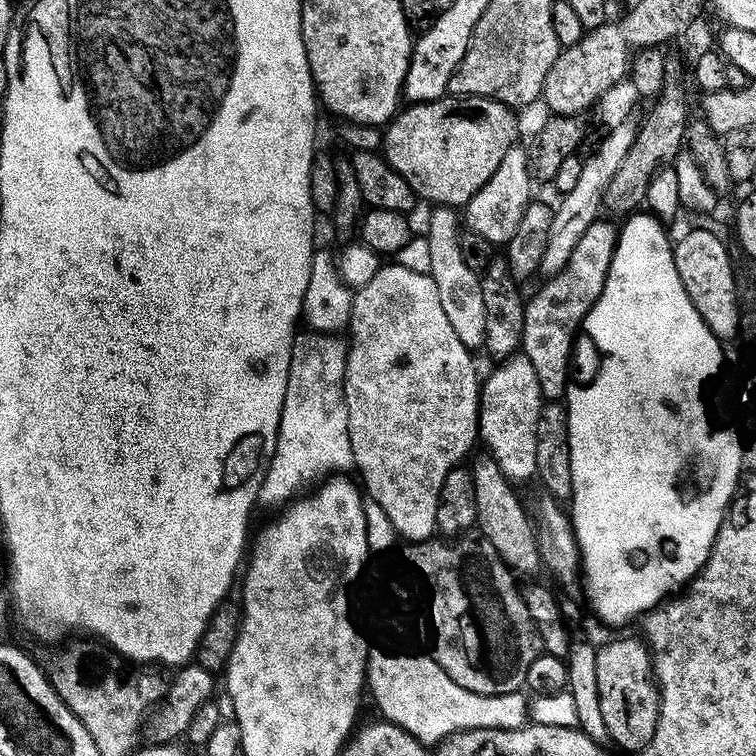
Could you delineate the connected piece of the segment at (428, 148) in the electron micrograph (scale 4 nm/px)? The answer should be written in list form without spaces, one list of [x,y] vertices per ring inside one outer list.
[[[445,94],[430,102],[409,103],[407,107],[397,111],[383,129],[382,155],[395,172],[406,178],[421,201],[429,200],[429,205],[447,206],[456,210],[468,204],[470,198],[474,198],[474,194],[478,194],[478,190],[482,190],[482,186],[490,182],[490,174],[498,170],[498,162],[506,158],[511,148],[517,147],[519,140],[516,139],[520,136],[517,113],[497,100]]]

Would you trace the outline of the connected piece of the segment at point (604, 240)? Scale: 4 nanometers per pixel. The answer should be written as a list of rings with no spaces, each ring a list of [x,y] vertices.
[[[608,218],[596,219],[586,234],[578,238],[578,244],[574,246],[574,252],[570,254],[564,269],[547,277],[543,281],[545,284],[532,297],[527,297],[520,343],[522,354],[530,358],[530,366],[534,366],[534,374],[538,374],[540,394],[545,401],[563,401],[570,387],[568,355],[572,352],[572,339],[576,331],[581,331],[586,314],[602,294],[610,262],[614,258],[618,228],[611,222]]]

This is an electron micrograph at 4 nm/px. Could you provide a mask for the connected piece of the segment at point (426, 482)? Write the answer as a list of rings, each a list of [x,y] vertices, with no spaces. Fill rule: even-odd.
[[[395,262],[385,263],[366,282],[366,286],[355,289],[354,298],[351,297],[352,317],[350,331],[352,330],[352,344],[347,345],[348,361],[344,371],[344,397],[346,398],[346,410],[348,411],[348,429],[350,430],[350,446],[352,447],[352,458],[355,471],[364,475],[363,487],[368,487],[367,495],[374,502],[382,506],[387,518],[393,524],[395,530],[405,541],[415,542],[417,540],[429,539],[437,531],[435,511],[438,510],[439,492],[442,490],[443,480],[447,472],[457,467],[460,460],[472,448],[472,443],[478,440],[478,421],[480,414],[480,390],[481,381],[476,380],[476,368],[472,365],[473,353],[454,334],[454,326],[450,326],[450,318],[446,318],[446,310],[442,310],[442,302],[438,302],[438,286],[434,286],[431,276],[427,272],[415,272],[406,266]]]

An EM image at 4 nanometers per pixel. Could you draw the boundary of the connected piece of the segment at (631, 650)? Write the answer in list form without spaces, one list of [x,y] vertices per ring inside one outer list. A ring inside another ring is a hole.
[[[643,639],[612,640],[609,644],[600,644],[596,649],[598,662],[598,698],[602,702],[602,718],[606,721],[608,739],[614,745],[625,748],[632,754],[639,754],[650,742],[656,729],[660,713],[660,690],[652,675],[652,653]]]

